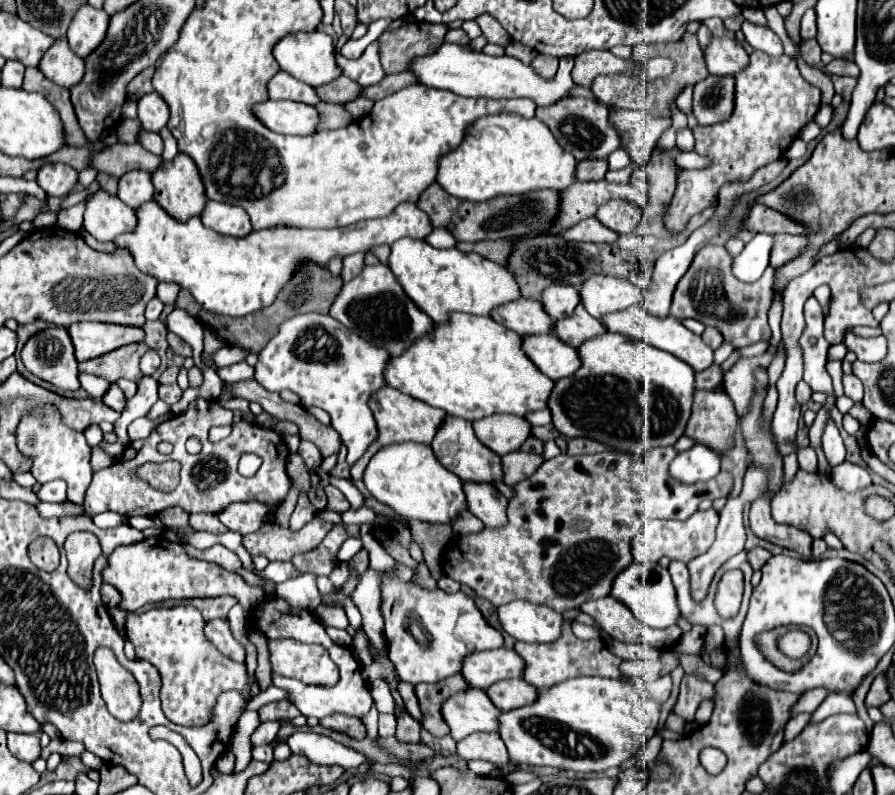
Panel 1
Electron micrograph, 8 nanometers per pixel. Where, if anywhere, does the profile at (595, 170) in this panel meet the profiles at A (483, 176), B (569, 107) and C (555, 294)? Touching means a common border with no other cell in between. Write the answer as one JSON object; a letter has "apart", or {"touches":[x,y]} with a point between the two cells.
{"A":{"touches":[574,171]},"B":{"touches":[591,158]},"C":"apart"}

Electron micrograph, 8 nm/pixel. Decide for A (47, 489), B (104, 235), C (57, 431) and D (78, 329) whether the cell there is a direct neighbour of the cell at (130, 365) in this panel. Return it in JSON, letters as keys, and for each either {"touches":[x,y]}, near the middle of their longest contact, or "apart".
{"A":"apart","B":"apart","C":"apart","D":{"touches":[111,351]}}

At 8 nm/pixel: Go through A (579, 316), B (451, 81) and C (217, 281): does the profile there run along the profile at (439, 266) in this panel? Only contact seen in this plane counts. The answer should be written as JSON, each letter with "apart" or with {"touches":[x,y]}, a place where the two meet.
{"A":"apart","B":"apart","C":{"touches":[407,237]}}

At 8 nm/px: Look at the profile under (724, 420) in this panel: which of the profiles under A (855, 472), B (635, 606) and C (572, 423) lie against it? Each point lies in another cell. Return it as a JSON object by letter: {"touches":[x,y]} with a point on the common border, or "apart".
{"A":"apart","B":"apart","C":{"touches":[690,412]}}

